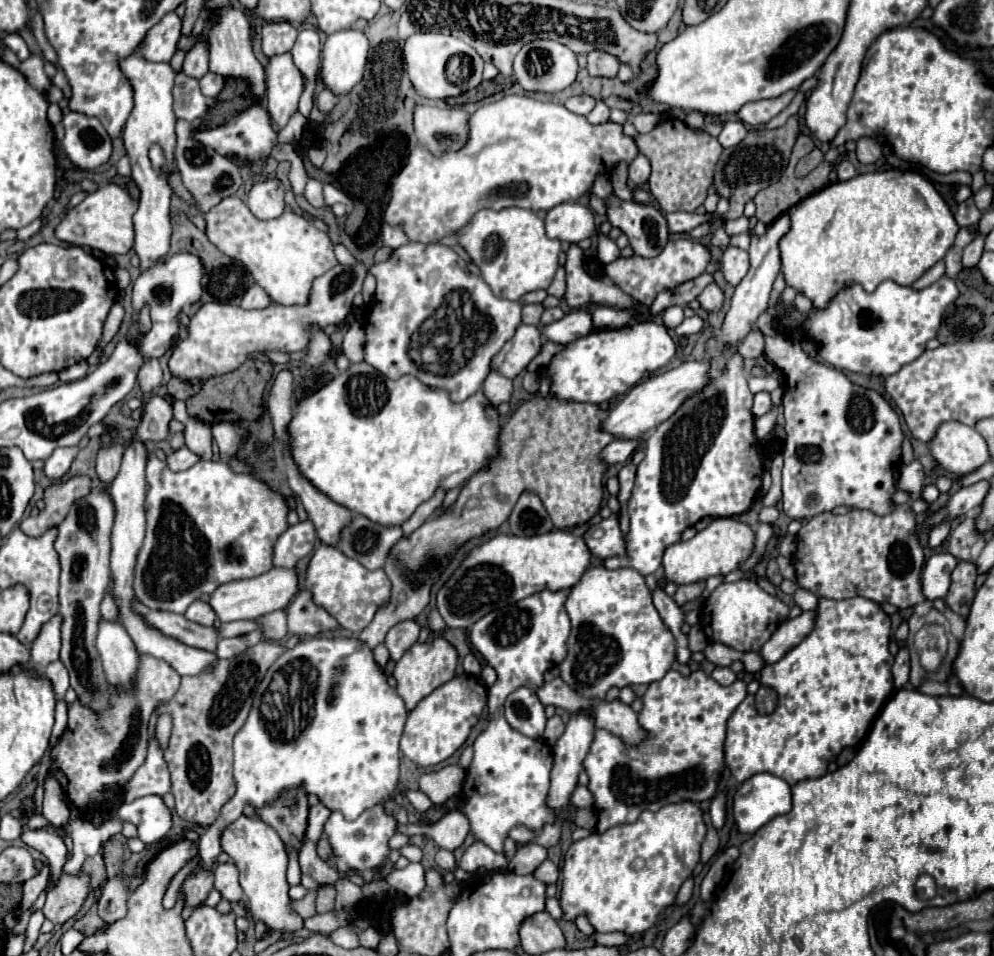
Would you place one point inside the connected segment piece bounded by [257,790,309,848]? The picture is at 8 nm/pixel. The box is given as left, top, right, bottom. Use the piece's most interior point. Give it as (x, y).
(288, 815)

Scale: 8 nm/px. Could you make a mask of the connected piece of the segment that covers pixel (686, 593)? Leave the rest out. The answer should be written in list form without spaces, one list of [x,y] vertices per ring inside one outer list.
[[[693,582],[693,584],[685,584],[685,586],[679,586],[679,588],[677,588],[677,592],[675,592],[673,600],[675,600],[675,602],[681,606],[681,604],[685,604],[685,602],[689,602],[689,600],[699,598],[703,590],[705,590],[705,582]]]

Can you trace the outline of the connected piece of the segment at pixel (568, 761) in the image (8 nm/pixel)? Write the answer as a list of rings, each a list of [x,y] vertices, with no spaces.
[[[575,714],[571,716],[563,736],[553,746],[553,770],[551,770],[551,790],[547,796],[547,806],[555,812],[555,816],[559,816],[559,812],[569,806],[569,798],[577,786],[577,774],[581,772],[583,758],[587,756],[589,746],[593,742],[593,732],[595,724],[591,722],[591,718],[587,718],[585,714]]]

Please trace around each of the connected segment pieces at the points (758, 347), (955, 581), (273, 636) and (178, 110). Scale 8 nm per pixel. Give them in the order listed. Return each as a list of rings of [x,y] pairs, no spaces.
[[[751,332],[741,344],[739,348],[735,348],[743,358],[759,358],[765,352],[765,342],[763,342],[763,334],[761,332]]]
[[[959,562],[951,574],[951,588],[945,596],[945,602],[953,612],[963,618],[967,618],[975,596],[975,578],[977,570],[973,562]]]
[[[277,610],[275,614],[267,614],[263,618],[259,618],[261,622],[261,630],[263,636],[267,640],[281,640],[287,634],[287,626],[285,626],[285,612]]]
[[[183,72],[175,76],[173,88],[173,110],[177,118],[187,122],[199,122],[209,112],[207,98],[199,90],[199,82],[195,78],[187,78]]]

